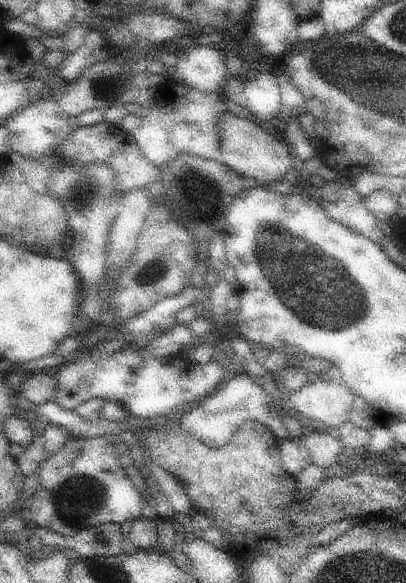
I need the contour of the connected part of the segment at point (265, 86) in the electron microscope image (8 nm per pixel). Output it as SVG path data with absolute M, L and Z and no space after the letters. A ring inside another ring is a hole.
M257 72L257 78L243 80L243 94L241 102L243 108L247 108L255 120L263 126L269 126L271 118L277 118L281 110L281 94L277 88L277 78L271 76L271 72Z

